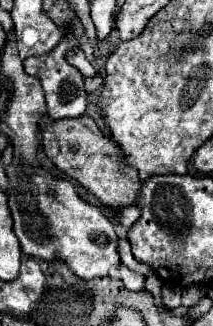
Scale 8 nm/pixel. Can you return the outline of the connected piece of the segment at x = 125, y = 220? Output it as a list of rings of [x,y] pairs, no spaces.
[[[134,205],[117,213],[113,213],[111,210],[108,212],[115,218],[115,220],[120,223],[122,226],[130,228],[130,226],[140,217],[141,208],[138,205]]]

